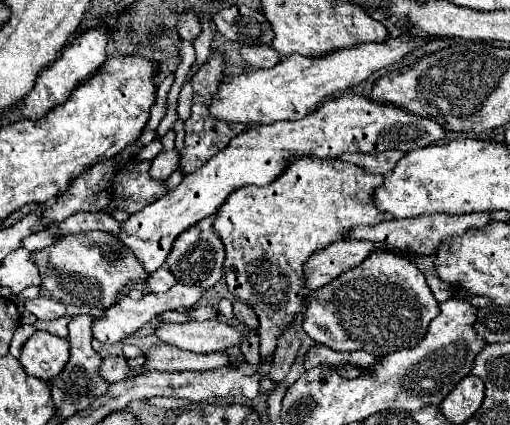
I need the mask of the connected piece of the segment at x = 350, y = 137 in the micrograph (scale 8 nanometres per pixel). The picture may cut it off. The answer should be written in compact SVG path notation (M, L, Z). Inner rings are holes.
M342 94L338 98L326 100L318 110L302 120L252 126L250 130L234 136L232 142L214 158L210 158L204 166L200 166L200 170L186 174L174 190L170 190L158 202L146 206L138 214L132 214L122 224L122 232L118 238L130 250L134 250L134 254L148 272L154 272L166 262L172 242L180 232L194 226L202 218L216 214L226 198L234 190L238 190L238 186L268 186L296 158L314 156L322 160L336 160L346 152L412 152L430 146L444 136L446 132L434 120L418 118L406 110L402 112L388 104L376 104L358 94Z

